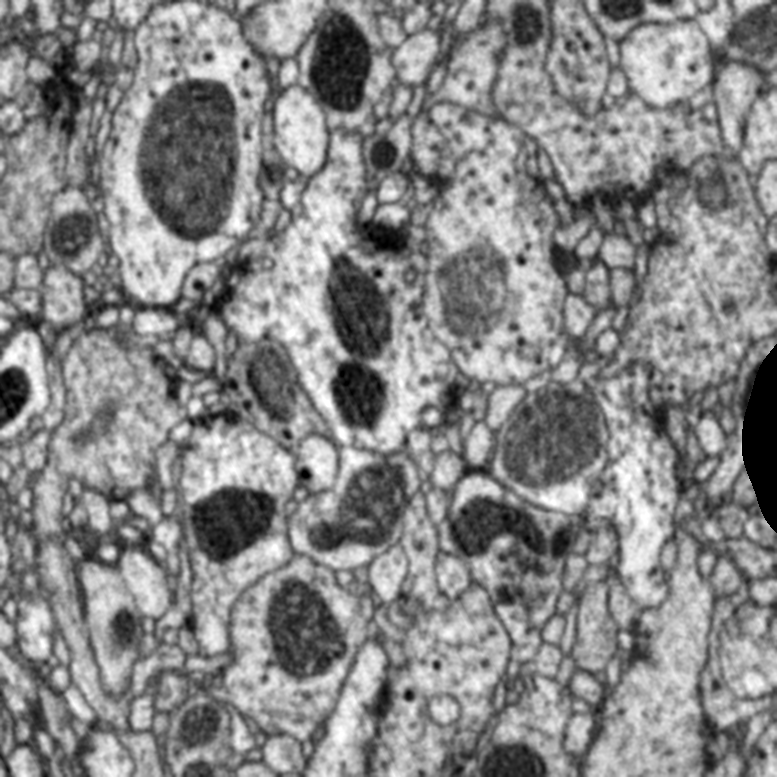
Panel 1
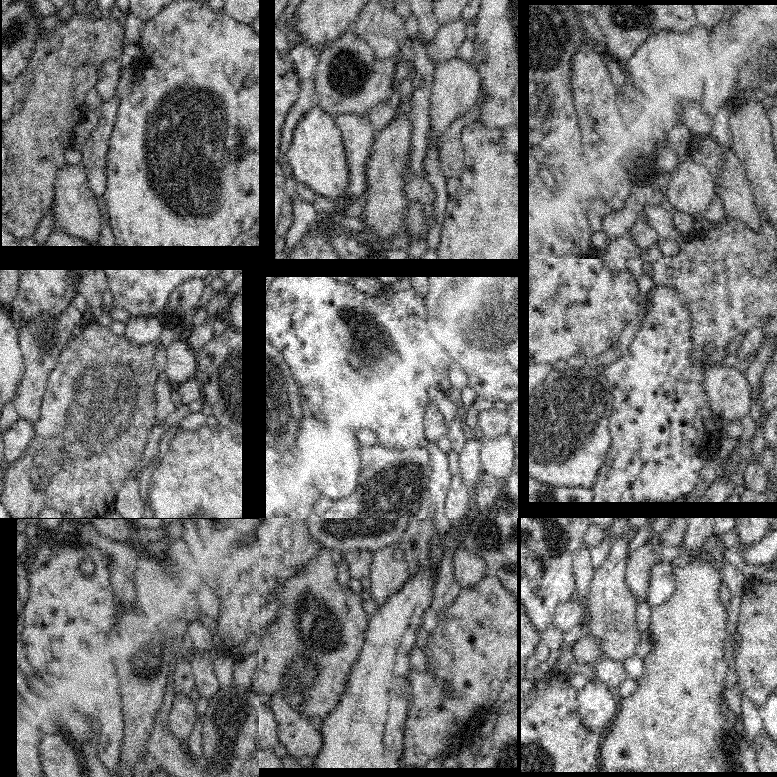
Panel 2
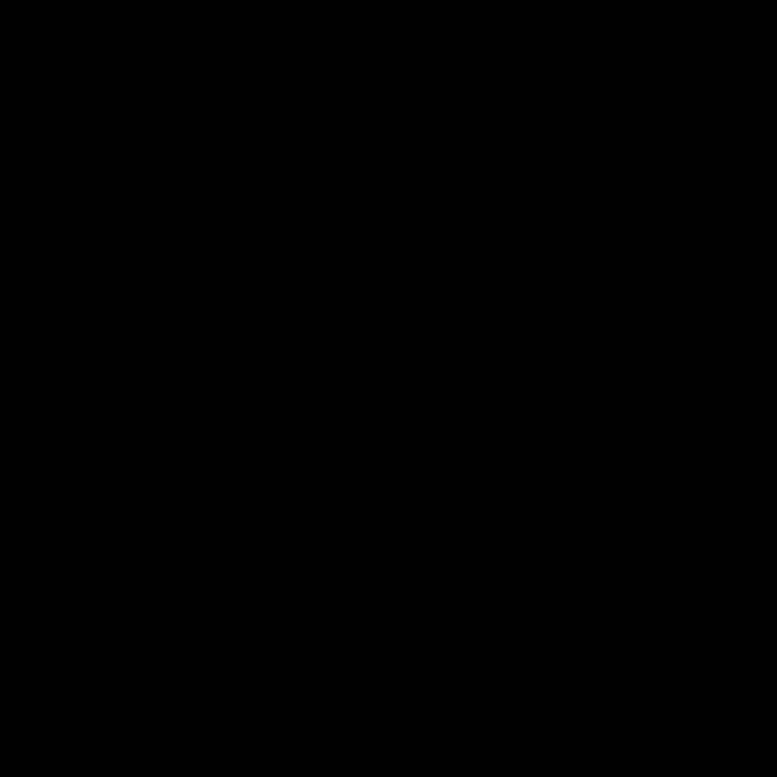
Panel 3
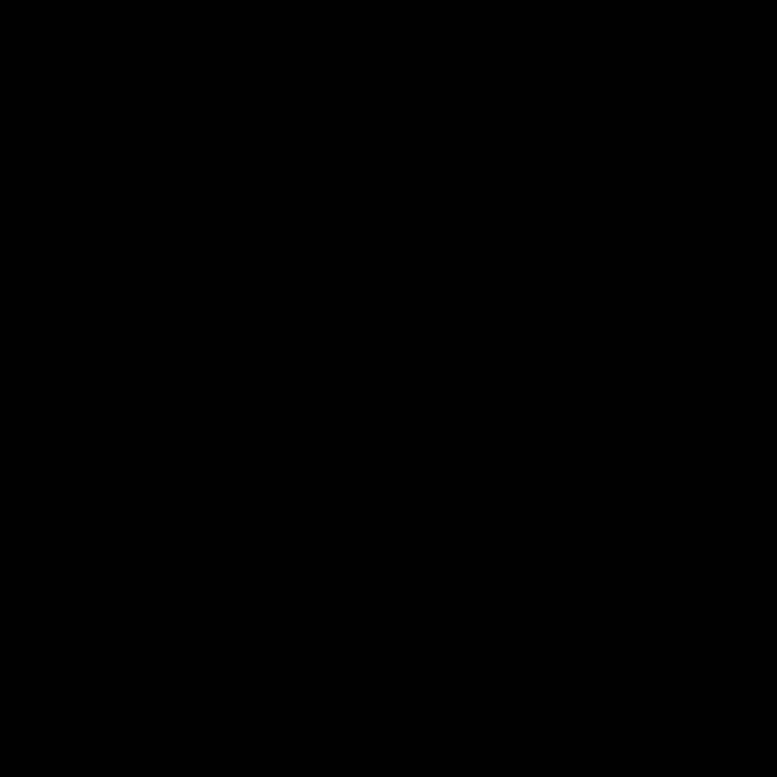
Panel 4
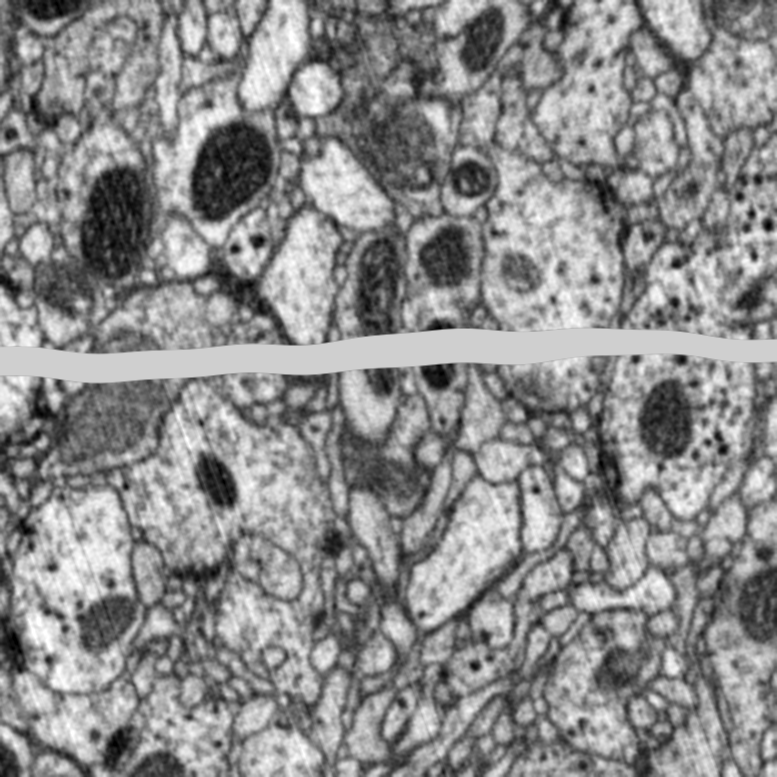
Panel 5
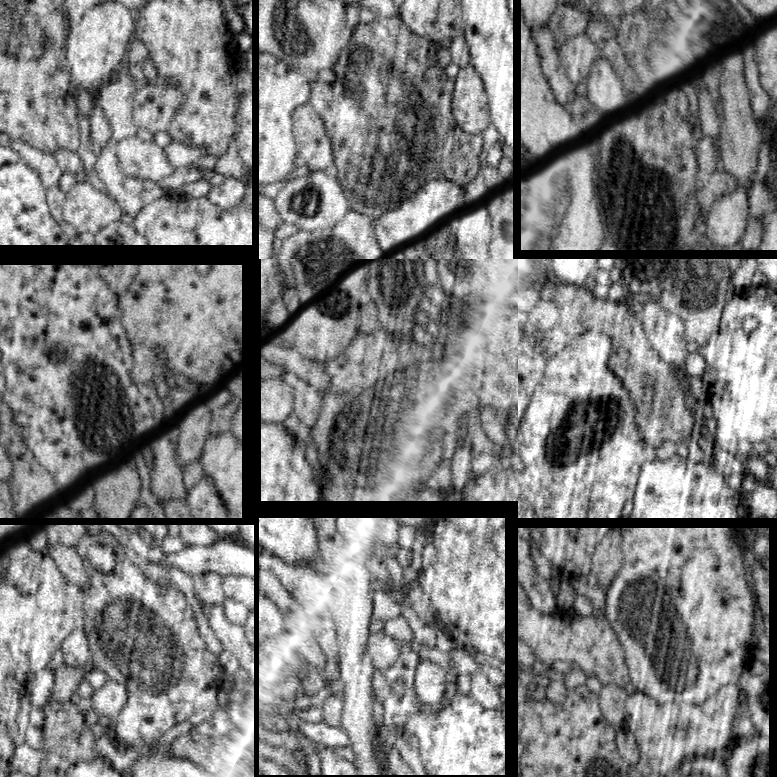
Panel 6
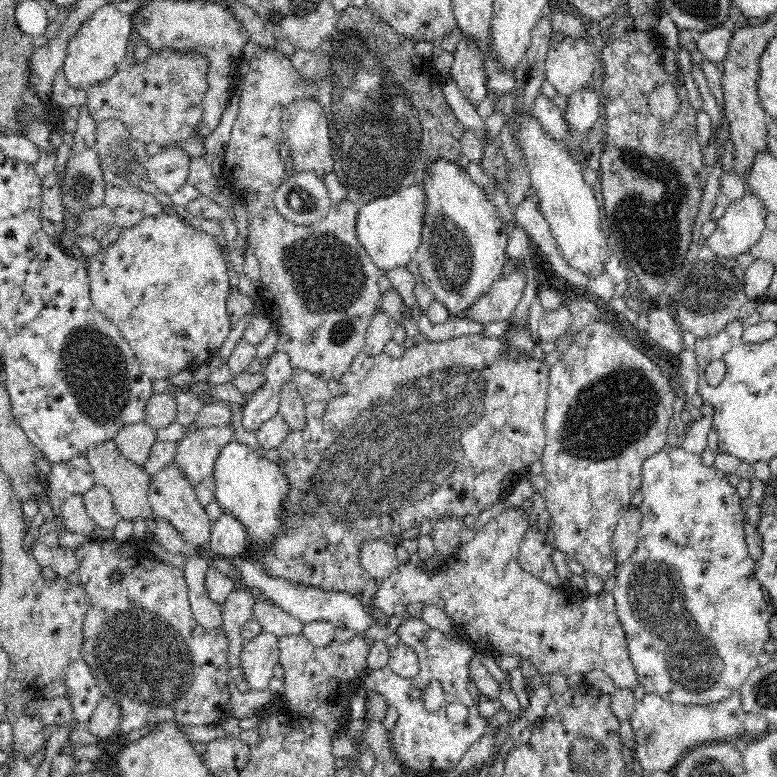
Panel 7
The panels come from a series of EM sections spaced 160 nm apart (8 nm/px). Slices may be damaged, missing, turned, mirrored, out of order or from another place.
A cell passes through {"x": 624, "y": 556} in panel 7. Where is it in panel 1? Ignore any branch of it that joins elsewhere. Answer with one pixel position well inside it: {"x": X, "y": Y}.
{"x": 148, "y": 583}

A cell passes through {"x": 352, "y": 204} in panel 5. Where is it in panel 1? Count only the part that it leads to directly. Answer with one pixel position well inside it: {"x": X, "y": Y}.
{"x": 300, "y": 131}

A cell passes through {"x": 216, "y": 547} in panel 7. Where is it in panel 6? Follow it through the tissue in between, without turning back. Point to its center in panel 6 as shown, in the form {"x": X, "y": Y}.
{"x": 206, "y": 505}

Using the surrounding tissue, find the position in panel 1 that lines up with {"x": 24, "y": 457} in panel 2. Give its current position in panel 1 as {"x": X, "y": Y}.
{"x": 47, "y": 441}

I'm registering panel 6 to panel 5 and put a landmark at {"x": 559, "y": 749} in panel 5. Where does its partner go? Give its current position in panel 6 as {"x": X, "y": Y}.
{"x": 211, "y": 738}

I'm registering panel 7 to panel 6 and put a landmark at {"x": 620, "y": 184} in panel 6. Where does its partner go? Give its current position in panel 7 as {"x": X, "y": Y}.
{"x": 634, "y": 206}

